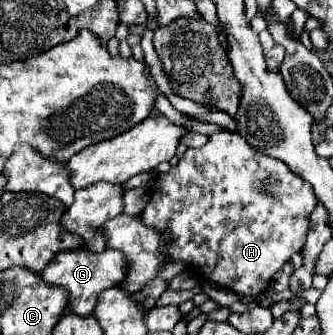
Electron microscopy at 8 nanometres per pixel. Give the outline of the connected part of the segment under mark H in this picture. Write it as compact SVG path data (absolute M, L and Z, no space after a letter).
M220 130L214 132L208 142L202 148L188 148L186 154L178 160L178 164L174 168L170 168L170 172L160 174L152 186L152 198L146 206L146 210L142 212L142 220L144 224L156 228L156 230L168 230L170 232L170 244L168 254L172 256L172 260L184 260L186 264L196 266L206 278L210 278L212 282L216 282L218 286L232 290L240 296L258 296L260 292L264 292L272 280L272 276L290 260L292 254L296 254L302 246L304 246L304 238L308 232L308 218L312 214L312 210L316 208L316 196L312 194L312 186L308 186L308 182L304 182L300 176L292 174L288 170L288 166L282 166L282 162L274 162L274 158L266 156L266 154L256 154L256 150L252 150L252 146L248 146L248 142L244 142L244 138L240 138L236 132L228 132L228 130Z

